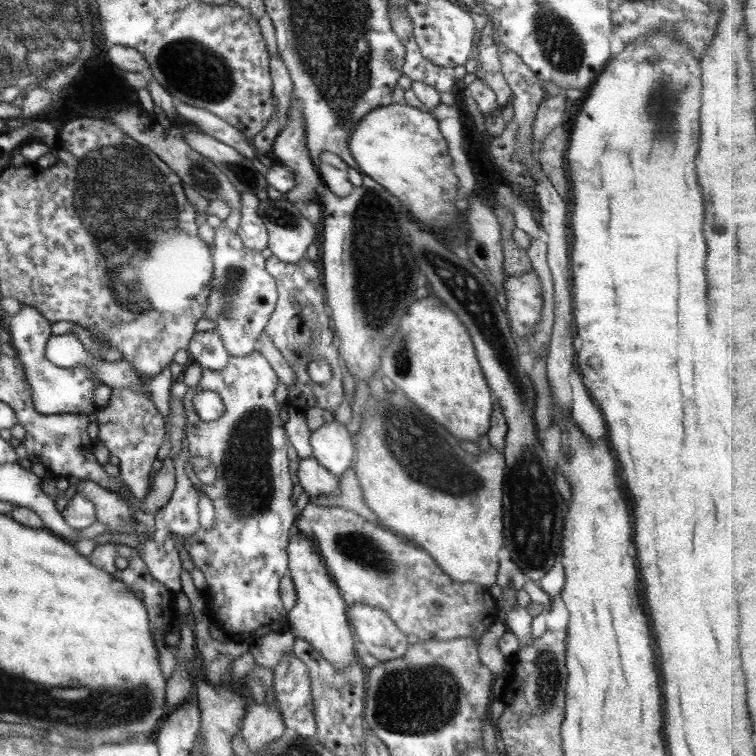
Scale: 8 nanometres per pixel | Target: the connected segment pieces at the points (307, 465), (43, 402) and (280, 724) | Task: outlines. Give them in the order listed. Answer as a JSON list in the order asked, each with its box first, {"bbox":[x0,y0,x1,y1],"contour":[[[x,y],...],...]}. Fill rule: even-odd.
[{"bbox":[297,457,339,497],"contour":[[[313,457],[299,460],[297,472],[300,486],[310,497],[330,497],[338,490],[339,479],[321,466]]]},{"bbox":[2,305,102,416],"contour":[[[23,305],[20,312],[14,316],[8,316],[8,312],[2,310],[2,317],[6,317],[4,321],[8,321],[10,344],[26,370],[26,378],[32,388],[32,400],[40,414],[84,413],[88,416],[98,409],[94,404],[94,388],[102,384],[102,381],[88,365],[79,364],[72,368],[60,368],[46,358],[46,344],[48,338],[52,336],[52,323],[42,316],[38,309]]]},{"bbox":[240,697,287,751],"contour":[[[270,697],[262,706],[248,706],[247,714],[242,718],[240,734],[244,737],[248,749],[260,751],[268,743],[280,738],[287,726],[279,712],[278,701]]]}]

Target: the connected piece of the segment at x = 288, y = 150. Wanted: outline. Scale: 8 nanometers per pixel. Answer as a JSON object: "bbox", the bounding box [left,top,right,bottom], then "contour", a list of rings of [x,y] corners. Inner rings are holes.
{"bbox":[271,98,322,205],"contour":[[[294,98],[288,112],[288,124],[275,138],[271,151],[280,160],[280,164],[294,174],[294,180],[298,182],[294,188],[282,194],[286,200],[295,205],[314,200],[316,187],[322,180],[307,147],[304,114],[300,110],[300,103]]]}

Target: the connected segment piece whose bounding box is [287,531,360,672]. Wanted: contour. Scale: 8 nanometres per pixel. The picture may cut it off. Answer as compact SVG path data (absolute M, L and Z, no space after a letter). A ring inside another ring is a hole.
M301 531L290 537L287 551L289 573L298 598L294 608L287 613L289 630L296 636L296 639L306 640L312 644L317 652L320 652L320 656L328 662L329 668L342 672L354 662L360 661L358 654L354 653L357 640L349 624L348 605L329 576L316 544L306 533Z

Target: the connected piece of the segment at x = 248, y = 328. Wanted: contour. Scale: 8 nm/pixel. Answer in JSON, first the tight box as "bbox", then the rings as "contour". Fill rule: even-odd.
{"bbox":[204,221,277,357],"contour":[[[225,221],[216,228],[212,251],[214,274],[204,318],[216,324],[220,338],[231,357],[244,356],[256,349],[259,337],[276,308],[277,286],[274,277],[266,270],[260,251],[246,248],[242,240]]]}

